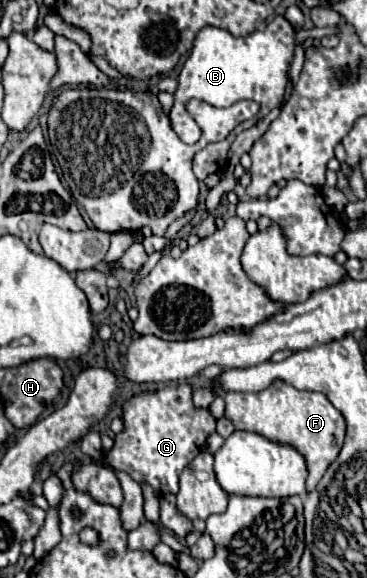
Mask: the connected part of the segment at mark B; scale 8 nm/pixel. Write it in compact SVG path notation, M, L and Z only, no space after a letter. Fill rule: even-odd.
M276 16L276 20L270 22L264 30L256 30L242 38L236 38L230 32L216 28L216 26L206 26L198 32L194 46L190 50L190 56L180 70L178 88L174 92L174 106L170 110L172 124L176 124L176 126L182 124L180 128L176 128L176 132L184 134L186 116L182 116L182 114L186 114L184 104L190 98L204 100L218 108L232 106L238 100L256 100L260 104L260 112L256 118L240 124L236 130L232 130L232 134L226 140L208 144L194 156L194 174L198 180L204 180L208 174L220 172L228 162L228 148L234 142L234 138L242 130L254 126L252 124L256 124L274 106L278 106L284 100L286 82L288 82L286 76L288 76L288 66L290 66L292 58L294 58L294 30L292 30L290 22L284 20L284 16Z

